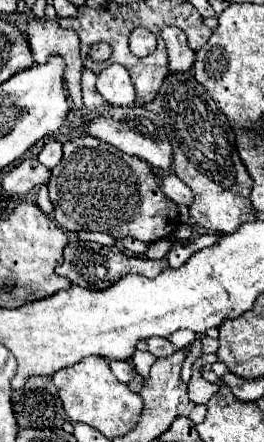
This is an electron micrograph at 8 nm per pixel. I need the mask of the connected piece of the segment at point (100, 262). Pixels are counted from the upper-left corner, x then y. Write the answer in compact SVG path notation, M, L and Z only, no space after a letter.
M76 240L64 248L64 262L56 268L56 274L70 278L72 284L80 284L90 290L102 290L102 288L112 286L120 276L130 274L130 272L154 278L154 274L160 272L162 266L166 268L166 264L168 264L166 258L164 260L146 260L146 258L138 258L138 256L126 256L118 248L108 248L108 246L100 246L96 242Z

